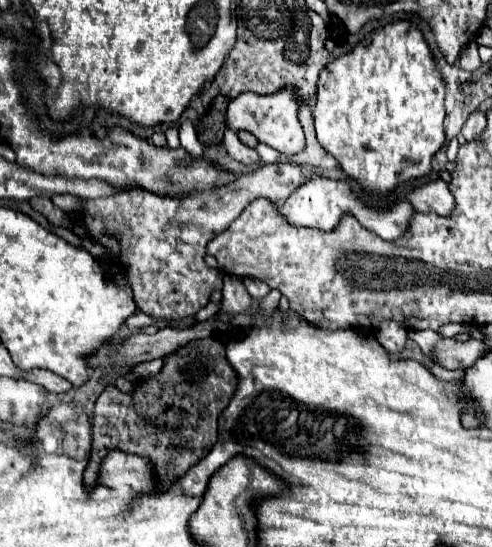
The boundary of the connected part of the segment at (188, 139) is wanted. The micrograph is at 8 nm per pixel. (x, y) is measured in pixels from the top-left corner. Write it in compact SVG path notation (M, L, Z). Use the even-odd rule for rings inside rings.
M192 120L182 122L182 126L180 126L180 144L182 144L184 150L188 150L188 154L194 154L196 158L204 156L204 150L202 150L202 144L198 142L198 138L196 138L196 130L194 130Z

